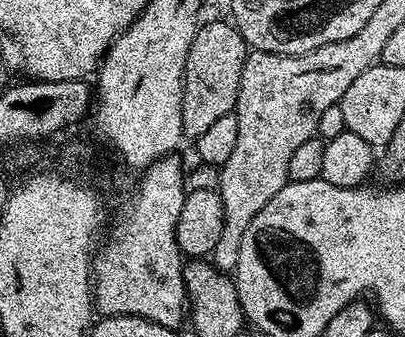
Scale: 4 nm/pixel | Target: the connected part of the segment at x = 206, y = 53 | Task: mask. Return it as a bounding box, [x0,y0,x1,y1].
[182,20,248,139]

